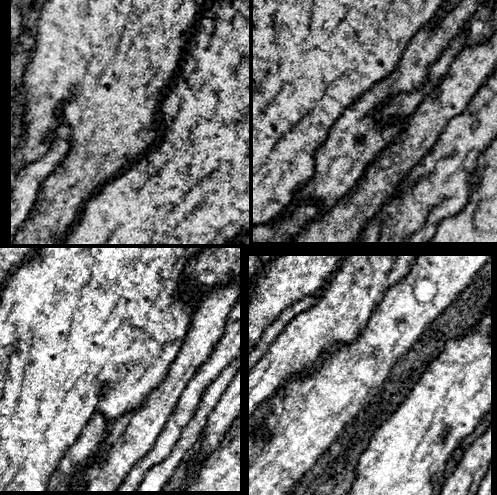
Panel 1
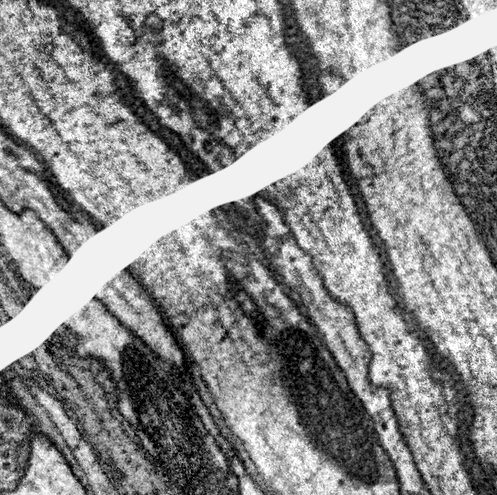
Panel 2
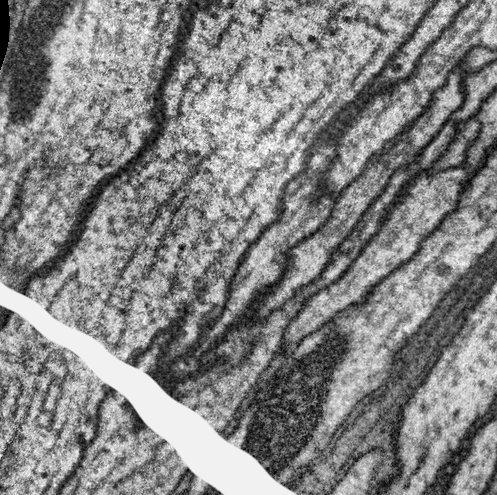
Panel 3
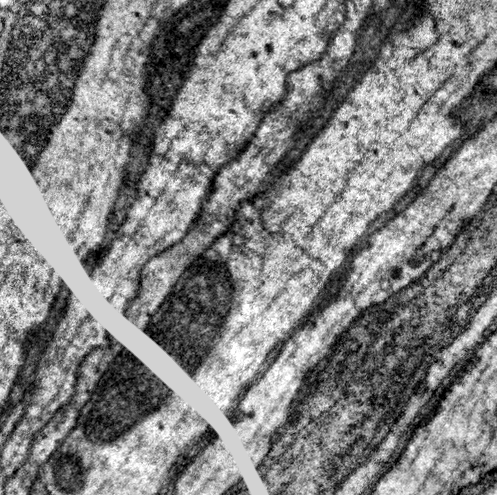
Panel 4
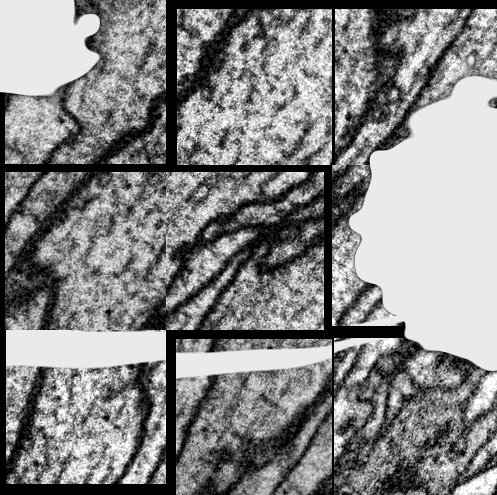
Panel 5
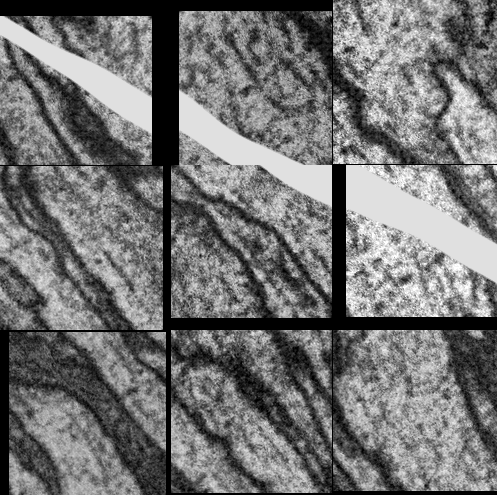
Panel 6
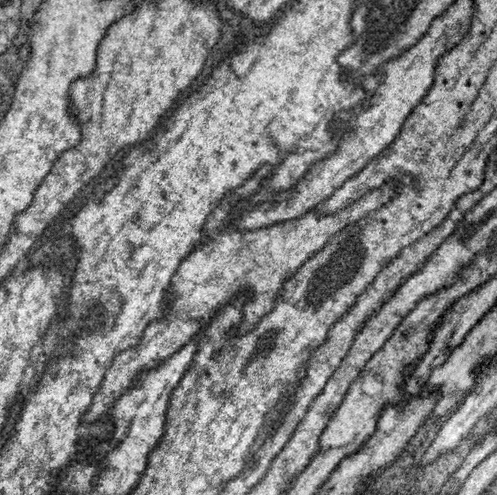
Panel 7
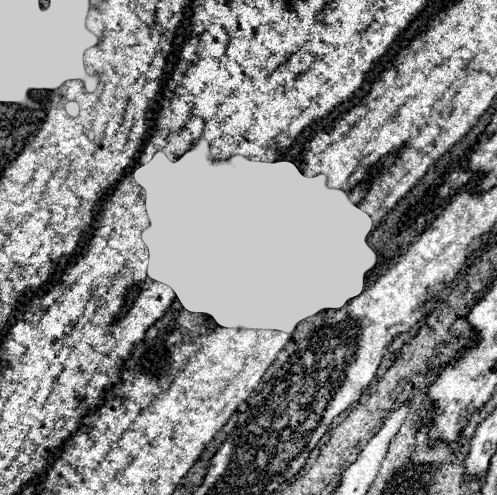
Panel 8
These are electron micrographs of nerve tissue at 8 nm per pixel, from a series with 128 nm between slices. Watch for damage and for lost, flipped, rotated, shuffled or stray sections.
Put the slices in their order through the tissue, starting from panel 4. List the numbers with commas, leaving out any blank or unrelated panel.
4, 2, 8, 3, 1, 6, 5, 7

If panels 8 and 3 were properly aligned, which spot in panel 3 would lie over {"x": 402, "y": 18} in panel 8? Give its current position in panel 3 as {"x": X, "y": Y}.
{"x": 409, "y": 10}

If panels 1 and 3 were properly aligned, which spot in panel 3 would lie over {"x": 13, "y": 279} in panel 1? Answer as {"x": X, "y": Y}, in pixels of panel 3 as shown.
{"x": 28, "y": 277}

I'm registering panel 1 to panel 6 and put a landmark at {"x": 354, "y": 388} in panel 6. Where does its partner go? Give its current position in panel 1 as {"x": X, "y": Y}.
{"x": 130, "y": 380}

